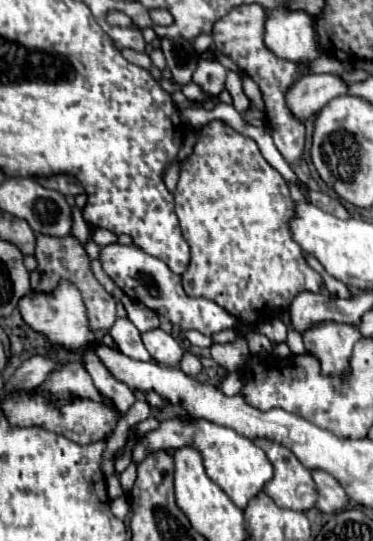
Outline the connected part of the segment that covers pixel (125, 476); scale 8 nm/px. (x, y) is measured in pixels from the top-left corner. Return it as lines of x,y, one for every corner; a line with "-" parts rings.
132,463
132,465
128,465
128,467
120,473
120,485
122,485
124,493
128,493
128,491
132,489
134,481
136,481
136,465

